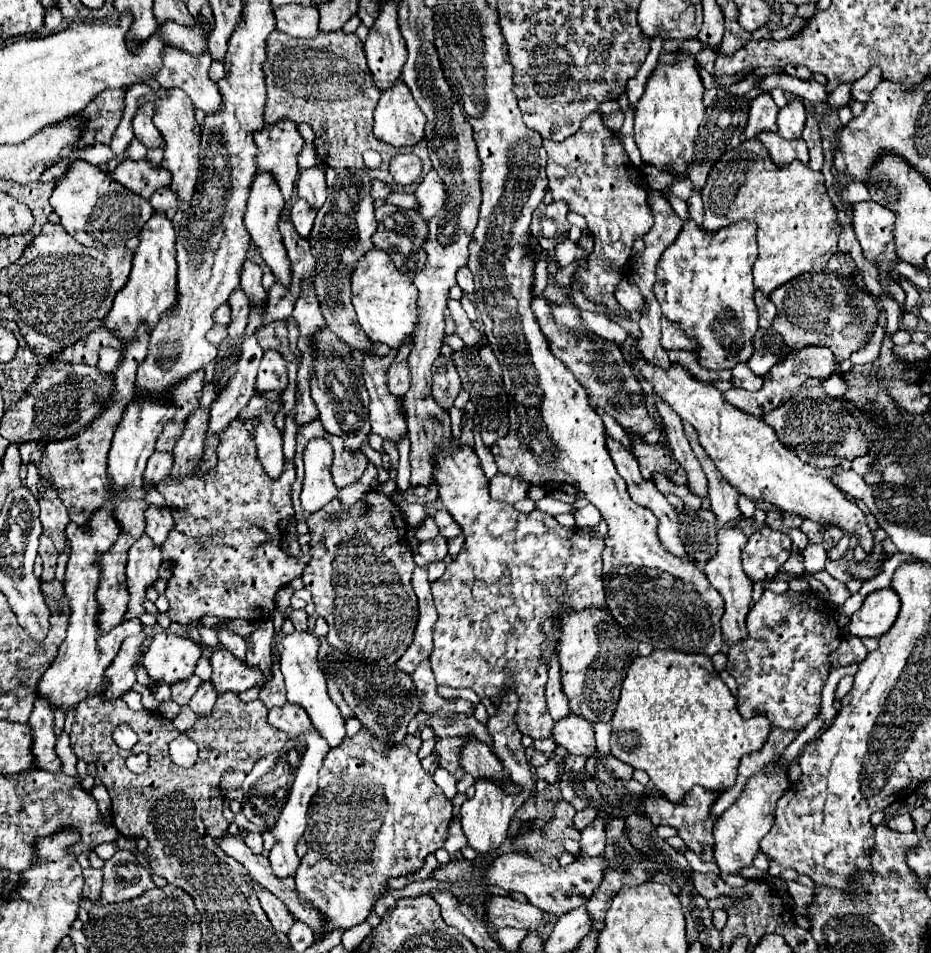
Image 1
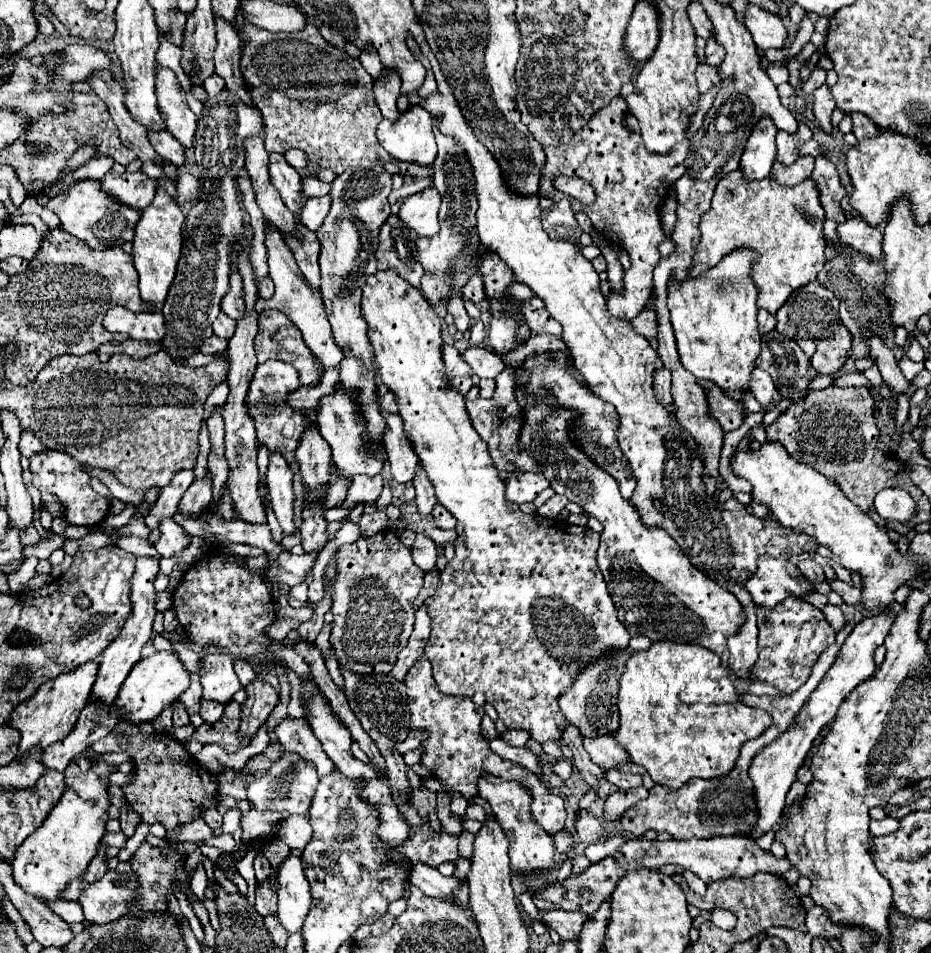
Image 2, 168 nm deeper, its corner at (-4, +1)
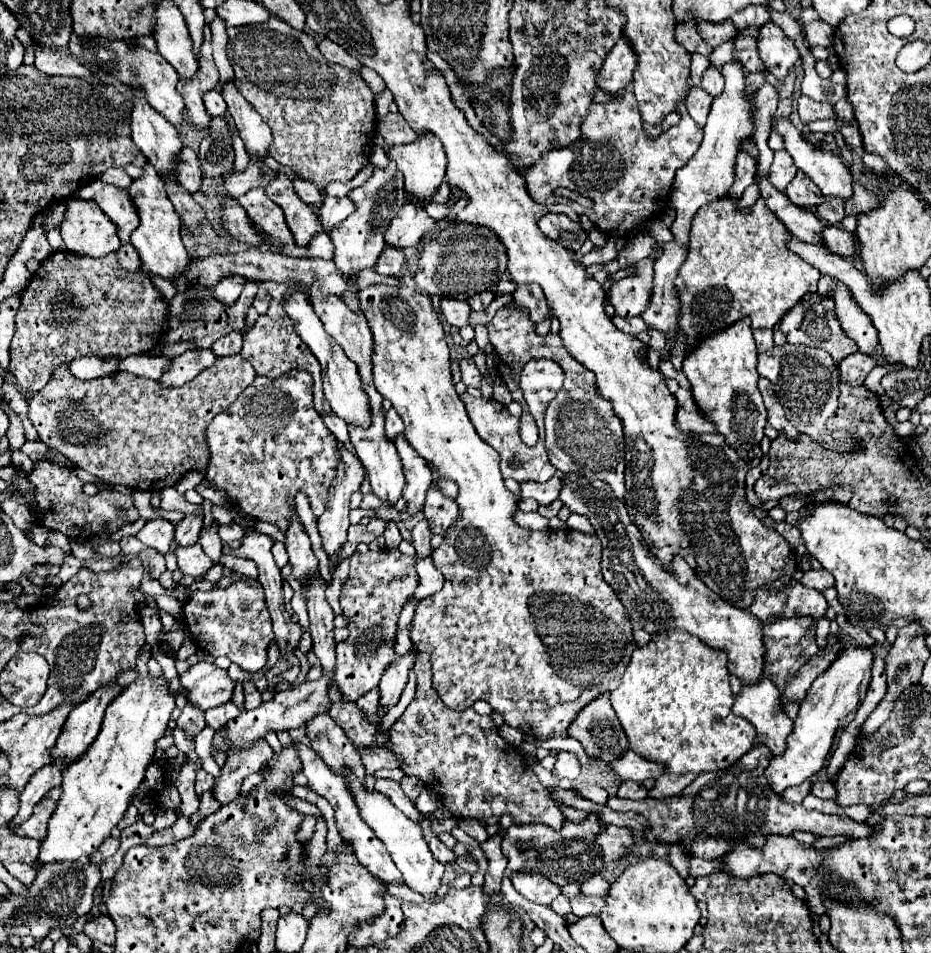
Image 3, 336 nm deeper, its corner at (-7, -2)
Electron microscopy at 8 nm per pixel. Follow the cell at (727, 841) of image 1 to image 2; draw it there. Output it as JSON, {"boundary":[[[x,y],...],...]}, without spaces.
{"boundary":[[[878,612],[876,616],[868,616],[860,624],[856,624],[854,630],[850,632],[850,636],[846,638],[846,642],[842,644],[832,668],[826,672],[826,676],[822,678],[818,688],[804,702],[804,706],[796,714],[794,722],[772,744],[768,744],[766,748],[762,748],[756,754],[756,758],[754,758],[752,766],[750,766],[750,776],[752,776],[754,786],[756,786],[756,800],[758,800],[756,804],[758,804],[760,818],[758,818],[758,824],[756,824],[756,828],[754,828],[754,832],[750,836],[760,838],[764,832],[768,832],[772,828],[772,824],[778,822],[778,818],[782,814],[782,808],[784,808],[786,794],[788,794],[792,782],[796,780],[798,768],[804,764],[816,736],[820,734],[820,730],[828,722],[834,720],[834,716],[838,712],[838,706],[846,700],[846,696],[860,682],[868,680],[874,674],[876,666],[874,666],[872,654],[880,644],[884,644],[884,638],[886,638],[892,622],[894,620],[892,620],[892,616],[888,612]]]}

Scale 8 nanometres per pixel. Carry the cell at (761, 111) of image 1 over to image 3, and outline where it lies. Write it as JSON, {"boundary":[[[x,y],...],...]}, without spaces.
{"boundary":[[[741,151],[735,163],[735,183],[727,191],[727,195],[739,199],[743,191],[755,183],[755,177],[757,177],[757,161],[751,155],[747,155],[747,151]]]}

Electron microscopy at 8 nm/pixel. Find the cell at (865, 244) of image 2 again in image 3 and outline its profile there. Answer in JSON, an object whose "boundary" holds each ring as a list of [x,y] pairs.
{"boundary":[[[825,227],[823,231],[823,239],[825,239],[825,245],[841,255],[841,257],[849,257],[849,255],[855,255],[855,237],[849,235],[845,229],[839,229],[839,227]]]}

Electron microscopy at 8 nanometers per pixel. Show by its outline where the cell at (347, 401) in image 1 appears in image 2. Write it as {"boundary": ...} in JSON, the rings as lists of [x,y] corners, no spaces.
{"boundary":[[[334,392],[332,396],[324,396],[318,406],[318,426],[322,438],[330,444],[332,448],[332,462],[338,472],[338,478],[352,480],[356,474],[380,474],[382,466],[380,460],[374,456],[360,456],[360,444],[364,444],[364,422],[356,418],[356,408],[352,408],[352,400],[344,396],[344,392]]]}

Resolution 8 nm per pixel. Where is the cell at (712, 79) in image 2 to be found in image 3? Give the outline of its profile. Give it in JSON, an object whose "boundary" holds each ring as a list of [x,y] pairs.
{"boundary":[[[693,87],[685,99],[685,107],[687,113],[697,121],[697,125],[705,125],[705,119],[709,115],[709,107],[713,103],[713,97],[707,95],[707,91],[703,91],[701,87]]]}

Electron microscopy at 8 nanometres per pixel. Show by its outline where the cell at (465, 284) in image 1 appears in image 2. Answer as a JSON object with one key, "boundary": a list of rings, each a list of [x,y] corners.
{"boundary":[[[476,274],[476,276],[472,276],[472,278],[468,280],[468,284],[466,284],[464,290],[462,290],[462,296],[468,298],[470,302],[474,302],[474,304],[478,304],[478,302],[482,302],[482,300],[486,298],[484,282],[482,282],[482,276],[480,276],[480,274]]]}

